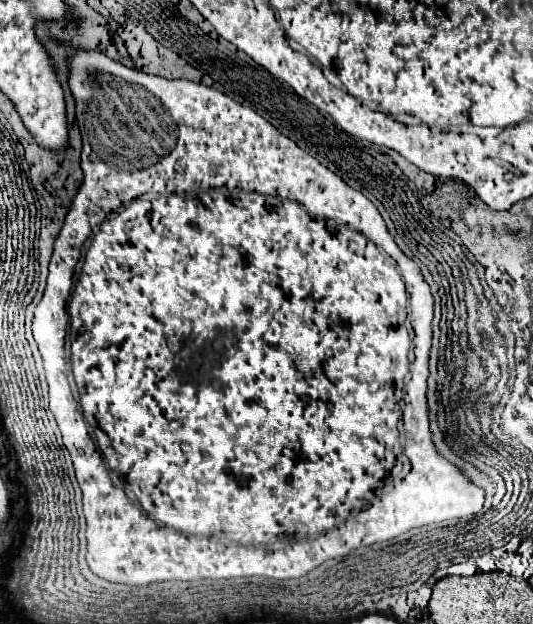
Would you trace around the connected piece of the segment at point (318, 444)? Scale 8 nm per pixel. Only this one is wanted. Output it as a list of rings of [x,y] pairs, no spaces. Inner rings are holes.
[[[60,41],[64,45],[64,49],[68,51],[68,87],[72,91],[72,97],[76,101],[76,123],[78,123],[78,129],[80,129],[80,135],[82,135],[82,141],[84,141],[84,147],[82,147],[82,171],[84,171],[84,181],[76,193],[76,197],[72,199],[72,205],[70,205],[70,211],[64,219],[64,227],[54,243],[54,253],[52,253],[52,261],[50,261],[50,275],[48,275],[48,285],[46,285],[46,291],[44,291],[44,297],[40,301],[40,305],[36,307],[34,311],[34,323],[32,323],[32,333],[34,333],[34,339],[38,343],[38,349],[40,349],[40,355],[44,359],[44,369],[46,369],[46,379],[48,379],[48,387],[50,387],[50,411],[54,413],[56,417],[56,423],[62,431],[62,441],[66,445],[66,449],[70,451],[70,457],[72,457],[72,463],[76,467],[76,479],[80,483],[80,489],[82,489],[82,495],[84,495],[84,517],[86,517],[86,539],[88,539],[88,565],[90,569],[106,579],[106,581],[112,581],[112,583],[126,583],[126,585],[148,585],[148,583],[156,583],[156,581],[198,581],[198,579],[232,579],[232,577],[252,577],[252,575],[258,575],[258,577],[270,577],[270,579],[298,579],[302,575],[306,575],[308,571],[312,571],[316,565],[324,563],[326,559],[334,559],[334,557],[344,557],[348,555],[352,549],[358,549],[362,545],[372,545],[372,543],[378,543],[378,541],[388,541],[392,537],[398,537],[414,527],[422,527],[422,525],[430,525],[430,523],[440,523],[440,521],[464,521],[464,519],[472,519],[480,513],[484,513],[484,491],[478,489],[476,485],[472,485],[452,463],[448,461],[442,461],[442,457],[436,453],[434,445],[432,445],[432,435],[430,435],[430,429],[428,429],[428,411],[426,407],[422,405],[422,401],[414,403],[414,405],[404,405],[402,409],[402,417],[404,417],[404,455],[408,457],[410,461],[410,471],[408,473],[402,473],[402,463],[404,463],[404,455],[402,455],[402,449],[400,449],[400,439],[398,439],[398,421],[400,421],[400,403],[404,399],[404,377],[408,373],[408,351],[410,351],[410,337],[408,337],[408,331],[404,327],[404,321],[406,321],[406,289],[410,293],[410,319],[412,319],[412,329],[414,329],[414,339],[432,339],[432,295],[430,295],[430,289],[428,285],[422,281],[422,275],[418,273],[418,267],[414,261],[410,261],[400,249],[398,245],[394,243],[394,239],[390,237],[388,229],[386,229],[386,223],[382,219],[382,215],[378,213],[378,209],[356,189],[348,187],[338,175],[334,175],[332,171],[328,171],[322,163],[318,163],[312,155],[308,155],[306,151],[302,151],[294,141],[290,141],[288,137],[284,137],[280,131],[276,131],[262,115],[258,115],[256,111],[232,101],[230,97],[226,97],[224,93],[212,89],[212,87],[206,87],[202,83],[194,83],[194,81],[186,81],[186,79],[178,79],[178,81],[172,81],[172,79],[164,79],[164,77],[156,77],[156,75],[148,75],[148,73],[142,73],[138,69],[132,69],[132,67],[126,67],[124,63],[120,61],[114,61],[110,57],[106,57],[104,53],[100,51],[84,51],[84,49],[78,49],[74,45],[68,45],[64,41]],[[86,239],[94,239],[92,241],[92,247],[88,249],[86,253],[86,259],[84,259],[84,267],[82,267],[82,275],[74,287],[74,295],[70,299],[70,307],[68,307],[68,300],[72,294],[72,269],[76,267],[76,261],[80,259],[80,253],[82,253],[82,247],[84,247],[84,241]],[[382,249],[398,263],[398,269],[400,271],[406,271],[398,273],[394,261],[382,251]],[[70,313],[70,333],[68,333],[68,339],[70,339],[70,345],[72,345],[72,371],[74,371],[74,377],[76,377],[76,385],[78,385],[78,391],[80,391],[80,399],[82,399],[82,409],[84,409],[84,415],[78,413],[78,407],[76,405],[76,399],[70,391],[70,385],[68,385],[68,365],[66,365],[66,349],[64,348],[65,337],[69,329],[69,314]],[[86,421],[88,425],[94,427],[94,439],[98,443],[98,447],[94,445],[90,433],[88,433],[88,427],[86,427]],[[114,471],[114,475],[120,479],[120,487],[116,487],[112,483],[112,477],[110,473]]]

